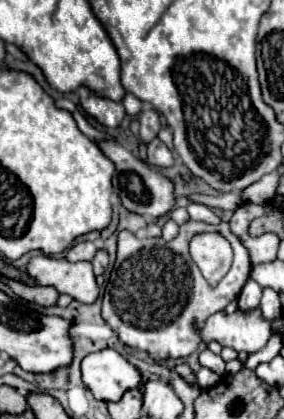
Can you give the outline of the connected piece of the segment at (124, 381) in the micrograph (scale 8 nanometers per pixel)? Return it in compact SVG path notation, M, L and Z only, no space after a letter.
M100 350L88 354L82 364L82 382L90 388L96 400L118 402L130 388L142 384L140 372L116 350Z

